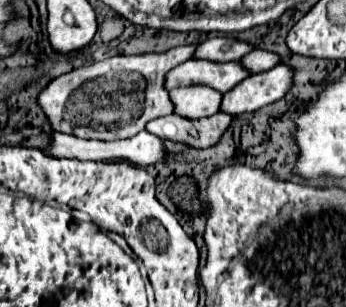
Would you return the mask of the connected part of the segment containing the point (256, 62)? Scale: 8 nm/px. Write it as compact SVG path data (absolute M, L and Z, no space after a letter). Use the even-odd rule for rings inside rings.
M254 49L252 53L248 53L244 59L242 59L244 67L250 71L250 73L262 73L262 71L268 71L272 69L274 65L280 63L280 59L276 59L276 55L272 55L270 51L260 51L260 49Z

